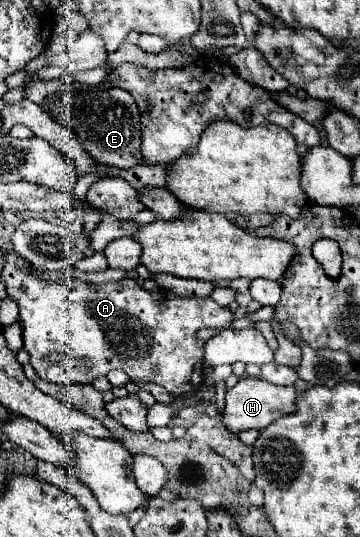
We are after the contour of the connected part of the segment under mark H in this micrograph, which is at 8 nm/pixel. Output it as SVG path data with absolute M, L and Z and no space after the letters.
M240 378L238 384L226 392L226 412L222 416L222 424L230 432L240 430L264 430L268 424L278 420L280 416L296 412L296 388L294 386L276 386L268 384L264 378Z

